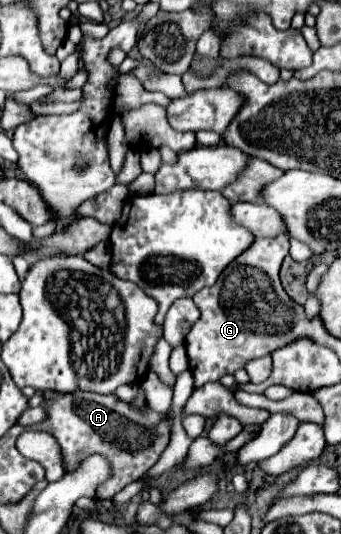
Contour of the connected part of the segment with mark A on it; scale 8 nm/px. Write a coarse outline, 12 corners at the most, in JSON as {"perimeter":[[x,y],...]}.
{"perimeter":[[44,392],[66,470],[98,452],[112,498],[142,478],[170,440],[170,420],[114,394]]}

